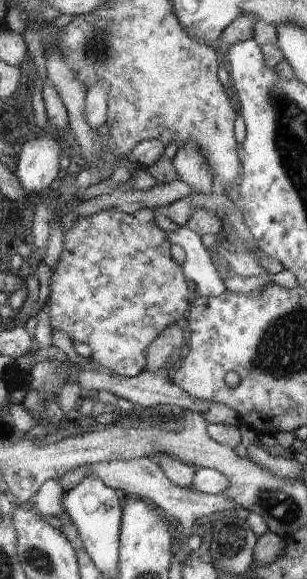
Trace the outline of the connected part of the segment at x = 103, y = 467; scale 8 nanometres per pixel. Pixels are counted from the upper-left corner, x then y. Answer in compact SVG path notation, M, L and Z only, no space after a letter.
M138 458L137 460L118 460L118 461L101 461L97 463L83 464L71 472L67 472L65 476L59 476L55 478L59 482L59 486L63 489L63 492L71 490L74 486L77 486L80 482L83 482L83 478L91 478L91 476L97 476L99 482L103 482L105 486L113 488L118 493L124 496L134 496L141 499L147 498L151 502L155 502L159 508L163 508L168 516L171 516L173 520L179 522L187 534L196 520L201 516L209 516L216 512L223 512L228 509L240 508L236 506L233 500L227 498L225 494L210 495L207 493L195 492L190 488L179 488L175 486L165 476L165 472L161 468L160 464L155 458Z

